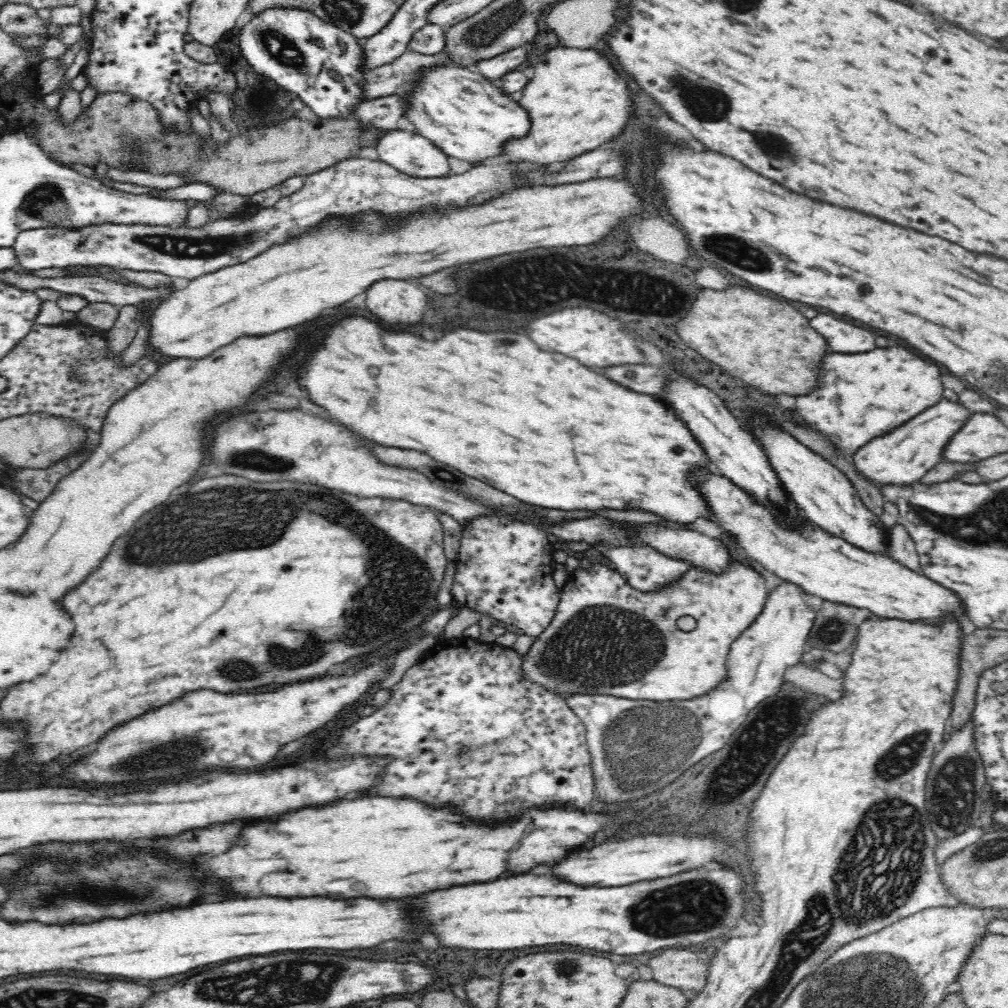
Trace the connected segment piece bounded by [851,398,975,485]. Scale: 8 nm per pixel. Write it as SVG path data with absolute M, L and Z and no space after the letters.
M942 398L936 406L924 410L920 416L908 420L904 426L886 432L886 436L873 438L861 446L852 454L852 461L858 472L874 484L916 483L943 460L942 454L948 442L962 430L962 426L966 426L968 418L972 418L974 413L960 402L948 402L948 398Z

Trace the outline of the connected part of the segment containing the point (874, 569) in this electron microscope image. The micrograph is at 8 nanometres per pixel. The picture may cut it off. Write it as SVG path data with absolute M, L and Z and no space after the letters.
M704 476L702 480L702 490L704 496L708 496L718 524L724 526L729 537L735 537L738 546L744 548L746 555L750 559L763 564L768 570L771 570L779 576L780 579L786 579L789 583L796 585L806 591L808 594L814 594L822 600L853 606L854 608L869 611L873 618L888 618L888 620L902 620L902 622L917 622L926 626L940 626L944 622L955 620L960 626L968 620L966 615L966 605L962 597L952 590L933 582L920 571L914 571L898 563L890 557L870 554L864 550L848 544L843 539L834 537L829 533L824 533L818 526L807 520L804 531L786 531L784 524L780 523L776 517L770 516L764 508L756 506L752 498L748 498L742 490L738 490L734 484L730 484L722 476Z

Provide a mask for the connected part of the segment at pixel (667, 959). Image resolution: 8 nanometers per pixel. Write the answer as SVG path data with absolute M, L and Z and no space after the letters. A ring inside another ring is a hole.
M689 948L663 949L650 960L654 980L679 988L692 1001L708 982L709 962L705 962Z

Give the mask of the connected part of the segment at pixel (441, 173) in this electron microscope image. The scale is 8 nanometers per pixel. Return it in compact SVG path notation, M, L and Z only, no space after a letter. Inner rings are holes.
M388 130L376 149L382 161L410 177L447 178L452 172L449 156L420 133Z

